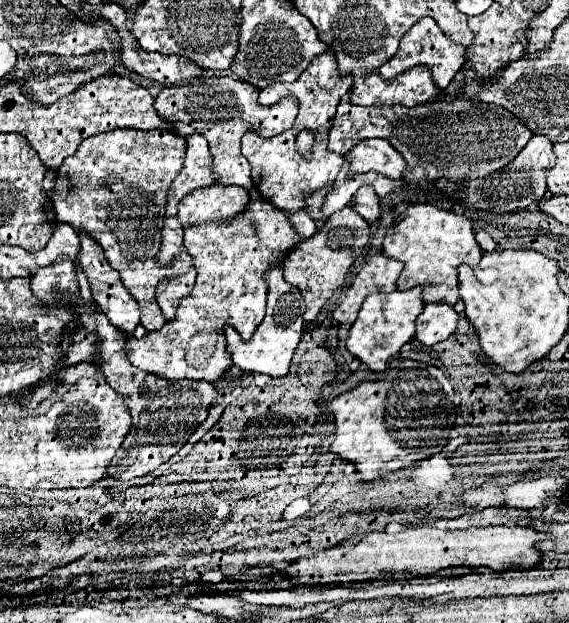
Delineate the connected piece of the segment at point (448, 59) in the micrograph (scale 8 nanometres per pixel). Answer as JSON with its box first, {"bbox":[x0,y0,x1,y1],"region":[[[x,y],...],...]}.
{"bbox":[376,18,466,90],"region":[[[424,18],[424,20],[418,20],[418,22],[410,28],[410,32],[404,34],[398,52],[396,52],[388,62],[384,62],[384,64],[376,70],[376,74],[380,74],[384,80],[386,80],[386,78],[392,80],[392,78],[396,78],[400,72],[406,72],[408,68],[428,66],[430,72],[432,72],[432,78],[434,78],[436,88],[444,90],[444,88],[450,84],[450,80],[454,78],[454,74],[462,68],[462,64],[464,64],[464,60],[466,60],[464,56],[466,56],[466,48],[464,48],[462,44],[456,44],[456,42],[448,40],[448,38],[444,36],[444,32],[440,32],[438,24],[436,24],[432,18]]]}

